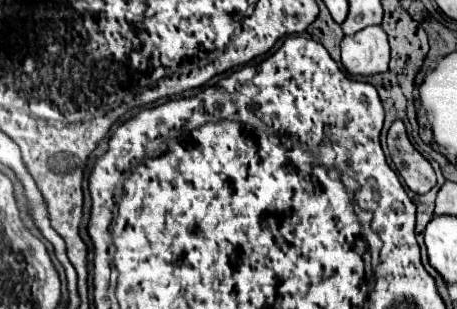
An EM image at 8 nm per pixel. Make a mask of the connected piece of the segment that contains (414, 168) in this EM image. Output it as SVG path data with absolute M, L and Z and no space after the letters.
M395 121L391 125L387 135L387 147L399 175L411 191L423 195L435 185L435 171L431 163L407 139L403 121Z

